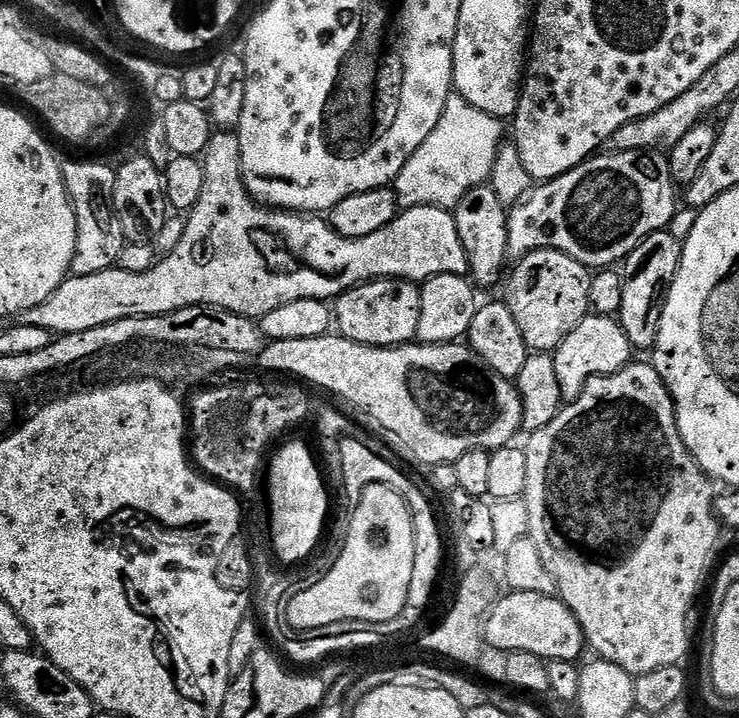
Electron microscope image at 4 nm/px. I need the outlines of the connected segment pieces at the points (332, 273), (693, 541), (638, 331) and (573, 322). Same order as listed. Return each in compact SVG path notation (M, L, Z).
M213 131L202 163L202 195L192 211L187 213L182 242L174 246L169 256L157 259L154 267L142 274L130 274L117 266L98 274L69 275L62 286L58 286L58 290L46 298L46 302L21 312L19 323L42 326L53 334L65 336L74 334L74 330L91 330L94 326L106 326L106 322L118 322L118 318L170 314L174 310L199 304L218 306L234 314L259 318L270 314L270 310L278 310L278 306L286 306L286 302L335 301L346 290L370 280L411 280L420 286L438 274L469 275L466 252L456 233L453 213L447 208L406 208L389 224L382 226L382 230L374 230L374 234L366 234L366 238L342 238L329 226L327 219L319 215L286 212L283 208L259 204L248 193L244 175L240 173L240 138L235 131Z
M633 362L624 368L618 369L614 374L609 376L595 376L590 378L584 384L584 388L580 392L578 399L565 403L560 409L560 413L554 418L554 422L550 422L550 426L542 426L542 430L531 433L527 437L528 444L524 448L526 454L526 490L523 494L524 505L526 506L526 514L528 515L528 537L534 542L534 546L538 546L538 554L542 558L543 565L546 570L550 570L550 578L554 578L556 583L555 595L564 601L564 604L571 610L580 623L580 629L584 631L584 638L589 649L593 648L595 655L606 662L614 662L618 666L622 666L622 670L626 670L632 677L641 676L642 674L650 674L650 670L662 670L662 666L677 666L681 663L680 659L688 652L688 611L692 608L692 603L696 600L696 595L700 592L700 583L708 576L708 567L712 564L712 551L716 548L716 539L722 533L721 525L718 523L716 513L714 511L714 487L713 481L704 475L703 470L696 465L692 455L686 450L686 446L682 442L682 438L678 434L678 426L676 425L676 405L672 402L672 396L668 392L668 387L662 382L662 378L656 373L655 367L651 363L639 364Z
M671 231L655 232L645 238L634 251L623 261L622 306L618 313L620 328L632 344L633 349L651 350L656 347L658 326L660 325L660 309L667 293L668 285L678 274L680 259L684 253L684 245L674 238Z
M540 248L536 252L528 252L525 256L519 257L515 264L516 269L508 280L508 297L506 297L510 314L514 316L514 322L518 324L518 330L526 340L526 346L533 353L555 353L557 346L570 334L570 330L574 330L574 326L578 326L578 322L582 322L585 316L589 315L588 299L592 281L589 269L553 248Z

